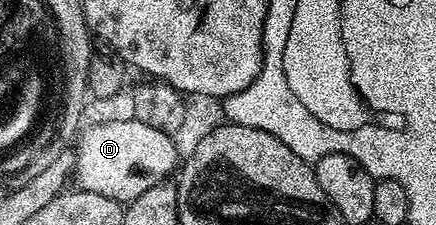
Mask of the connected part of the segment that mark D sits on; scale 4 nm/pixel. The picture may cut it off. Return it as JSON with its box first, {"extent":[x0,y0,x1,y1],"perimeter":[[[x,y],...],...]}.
{"extent":[74,119,178,204],"perimeter":[[[132,119],[130,121],[110,121],[106,124],[94,124],[87,130],[82,130],[78,135],[78,142],[75,144],[74,150],[76,149],[76,183],[75,186],[81,191],[93,191],[94,193],[102,193],[102,197],[110,197],[116,199],[122,204],[129,204],[133,199],[137,199],[142,193],[146,193],[146,189],[151,187],[159,187],[165,182],[164,179],[168,174],[175,172],[178,167],[178,159],[176,163],[176,143],[171,134],[167,131],[159,131],[154,129],[150,125],[146,125],[142,121]]]}

